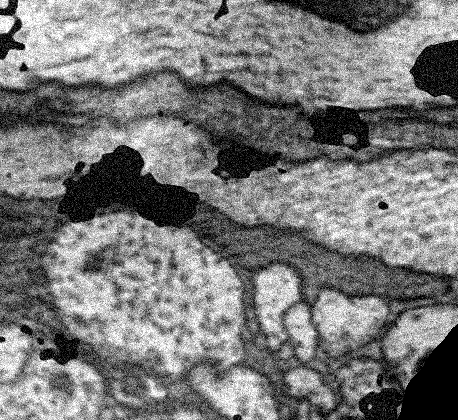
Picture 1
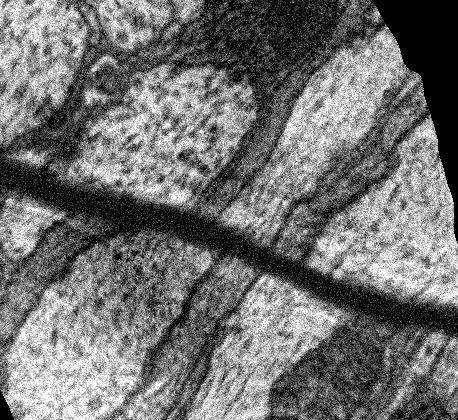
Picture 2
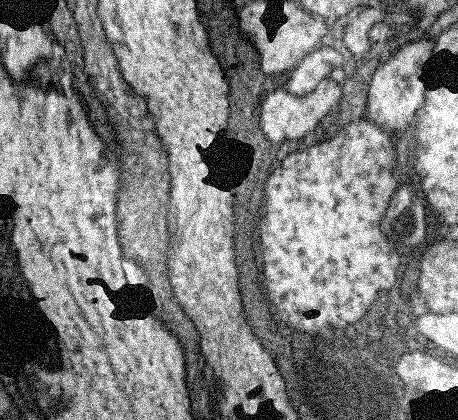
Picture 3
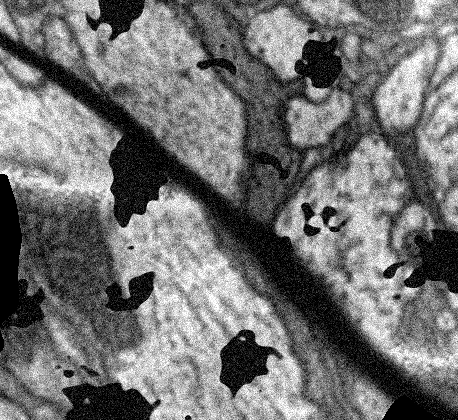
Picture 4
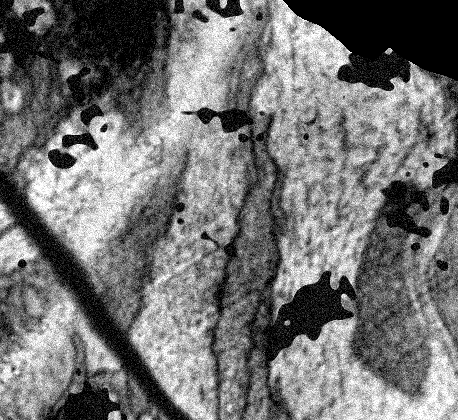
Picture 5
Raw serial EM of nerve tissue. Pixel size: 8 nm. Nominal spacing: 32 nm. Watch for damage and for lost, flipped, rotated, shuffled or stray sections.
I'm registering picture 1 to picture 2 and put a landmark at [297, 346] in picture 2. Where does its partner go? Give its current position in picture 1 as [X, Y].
[311, 27]

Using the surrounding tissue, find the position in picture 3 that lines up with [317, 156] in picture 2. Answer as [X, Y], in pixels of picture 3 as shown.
[222, 363]

